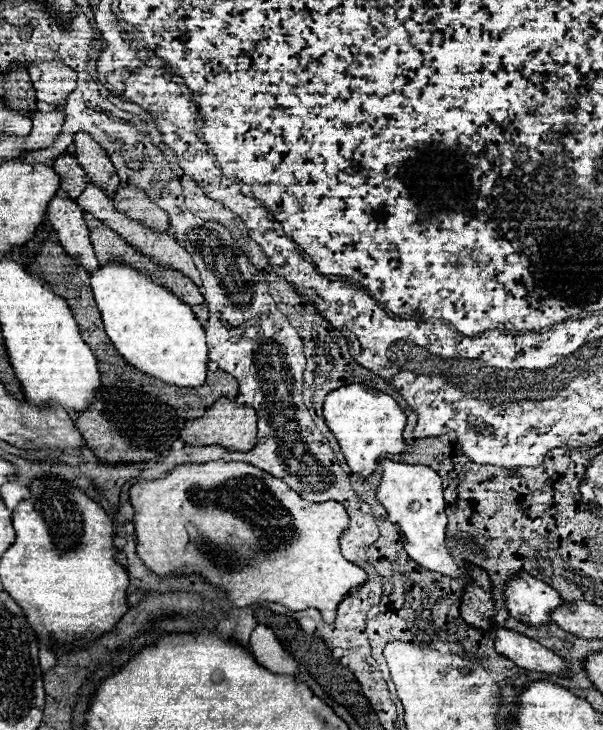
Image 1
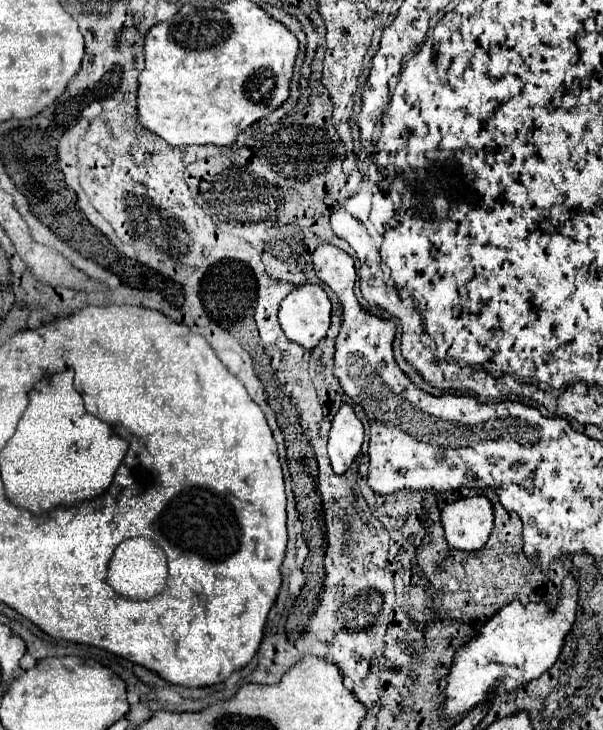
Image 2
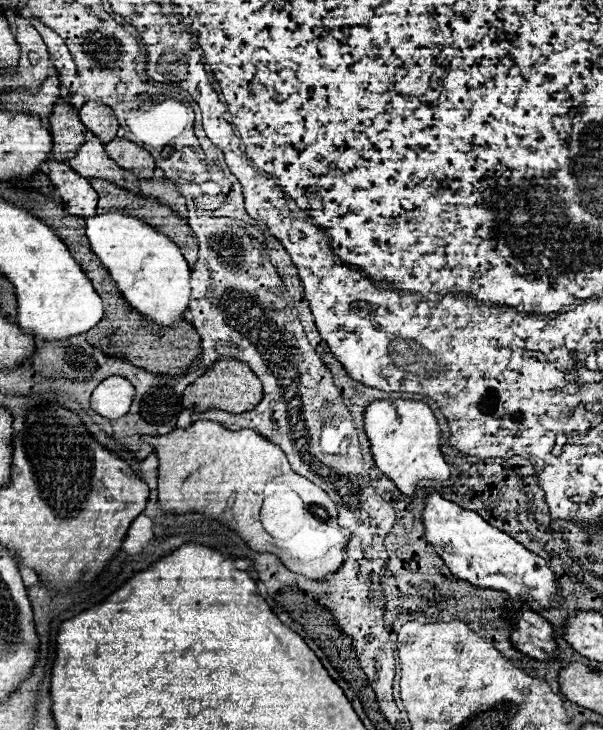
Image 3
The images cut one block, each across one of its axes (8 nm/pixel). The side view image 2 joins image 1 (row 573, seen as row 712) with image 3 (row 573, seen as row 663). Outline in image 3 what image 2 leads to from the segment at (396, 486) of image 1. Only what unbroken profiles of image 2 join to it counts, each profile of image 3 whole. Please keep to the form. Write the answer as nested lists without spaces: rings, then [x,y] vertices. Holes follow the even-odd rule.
[[[430,490],[424,508],[424,526],[426,540],[436,548],[436,552],[448,564],[450,572],[456,578],[468,580],[470,584],[480,588],[506,592],[512,600],[518,600],[518,596],[528,594],[546,610],[558,606],[560,588],[556,582],[556,574],[548,568],[546,560],[536,556],[534,552],[528,552],[506,532],[490,526],[476,512],[464,510],[458,504],[444,500],[438,492]]]

